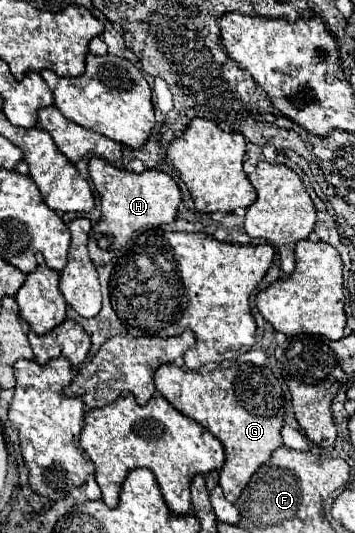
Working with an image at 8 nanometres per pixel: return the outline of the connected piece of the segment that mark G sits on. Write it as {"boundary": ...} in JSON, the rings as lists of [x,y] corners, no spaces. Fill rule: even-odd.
{"boundary":[[[235,361],[223,369],[207,373],[177,367],[173,363],[161,365],[153,375],[157,391],[183,415],[195,419],[209,429],[225,449],[225,463],[219,471],[219,485],[227,501],[237,501],[251,475],[263,465],[281,443],[283,427],[283,389],[277,377],[267,367]]]}

